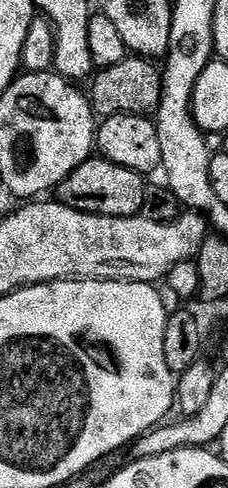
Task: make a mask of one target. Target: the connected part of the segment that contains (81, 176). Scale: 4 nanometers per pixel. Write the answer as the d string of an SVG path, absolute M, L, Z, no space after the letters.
M91 158L76 166L68 178L56 189L57 203L84 214L96 214L108 218L128 218L139 215L144 206L144 194L148 187L147 177L124 166L116 166L110 160Z

